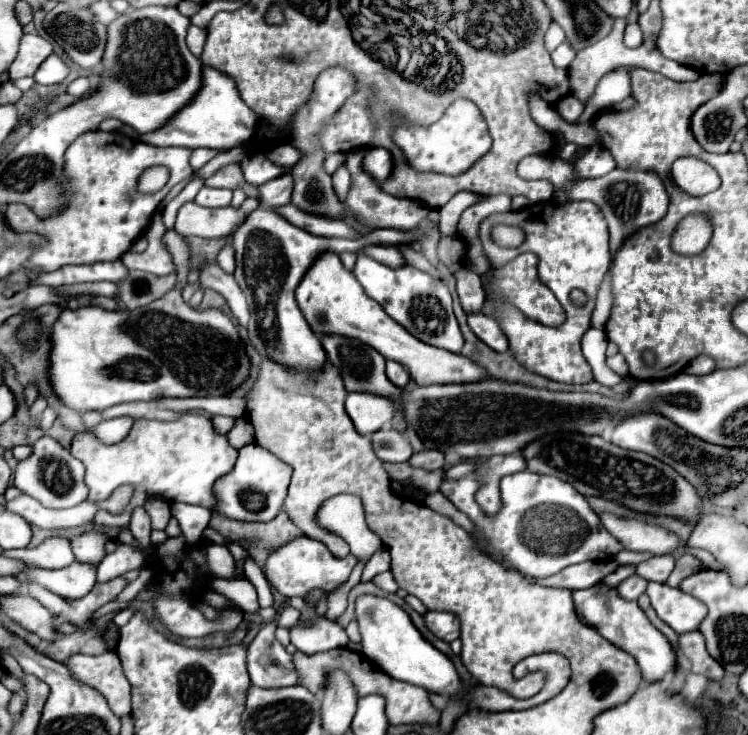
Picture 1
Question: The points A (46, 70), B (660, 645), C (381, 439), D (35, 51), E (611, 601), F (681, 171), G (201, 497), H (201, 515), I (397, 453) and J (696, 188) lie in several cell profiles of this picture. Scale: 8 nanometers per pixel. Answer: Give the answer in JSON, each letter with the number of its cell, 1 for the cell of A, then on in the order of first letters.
{"A":1,"B":2,"C":3,"D":4,"E":2,"F":5,"G":6,"H":7,"I":3,"J":5}

